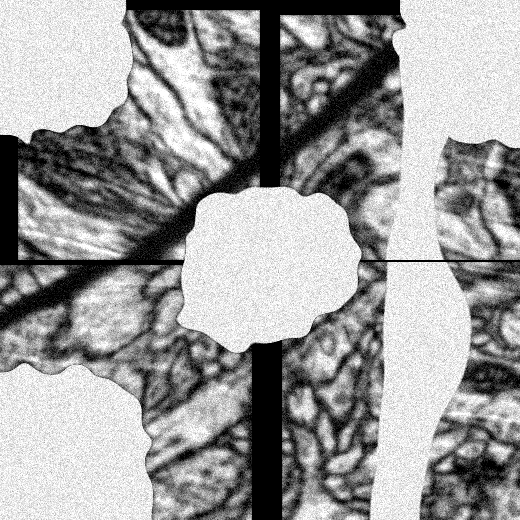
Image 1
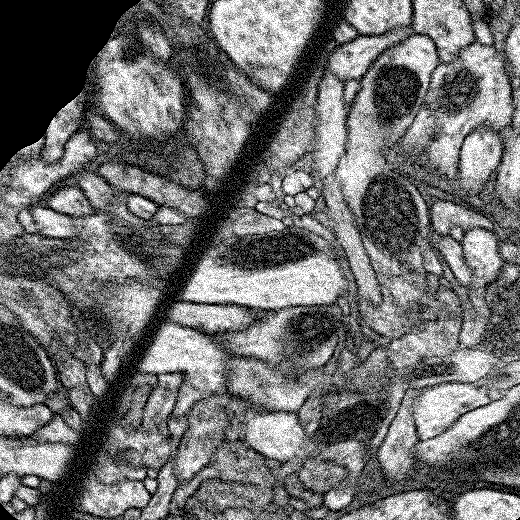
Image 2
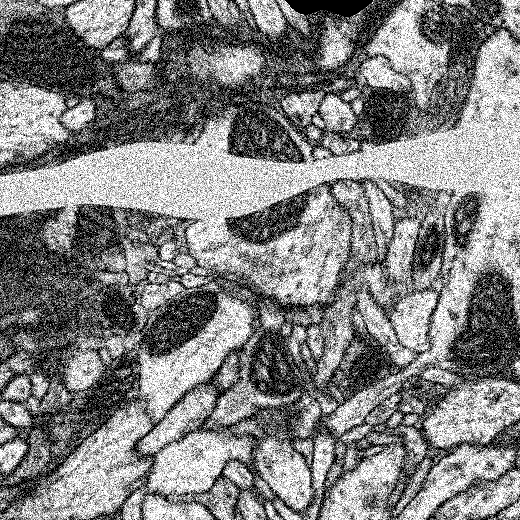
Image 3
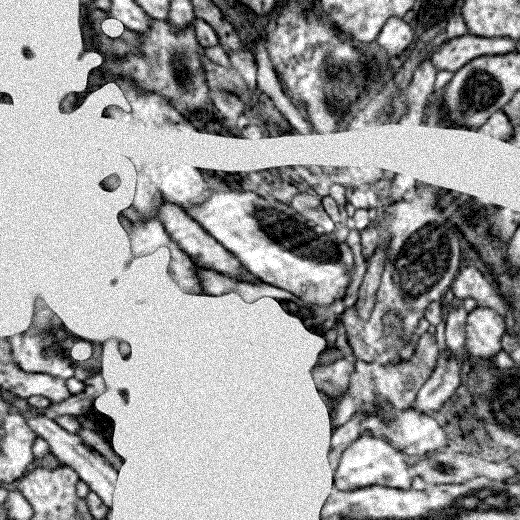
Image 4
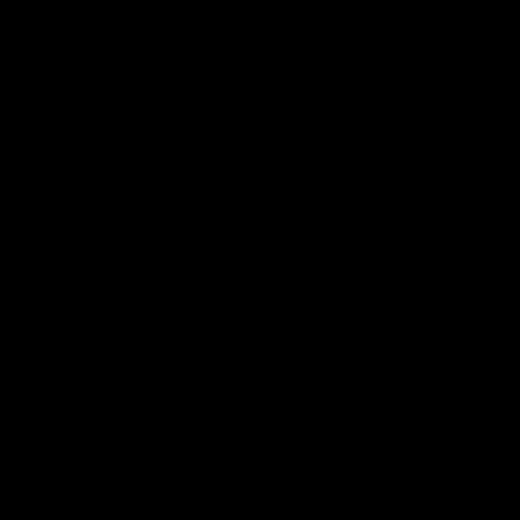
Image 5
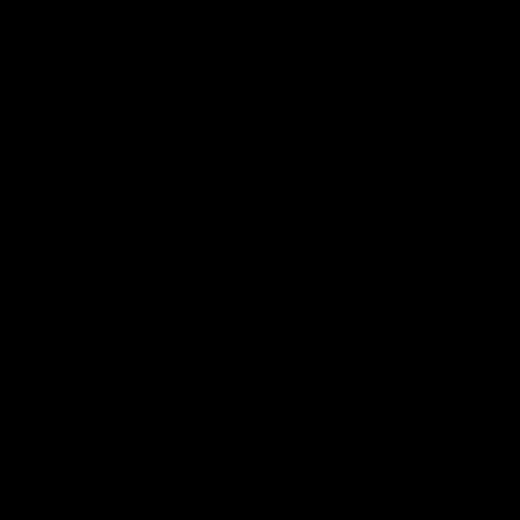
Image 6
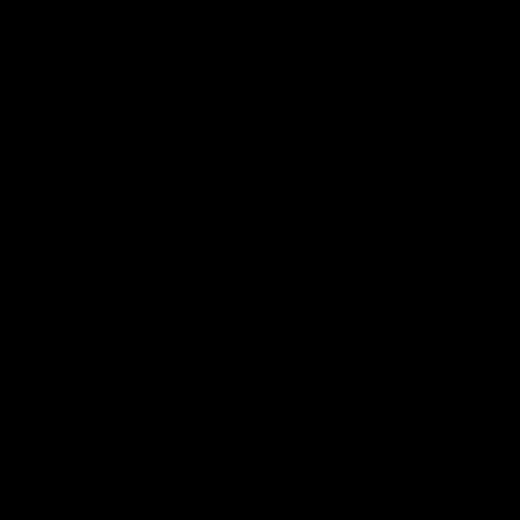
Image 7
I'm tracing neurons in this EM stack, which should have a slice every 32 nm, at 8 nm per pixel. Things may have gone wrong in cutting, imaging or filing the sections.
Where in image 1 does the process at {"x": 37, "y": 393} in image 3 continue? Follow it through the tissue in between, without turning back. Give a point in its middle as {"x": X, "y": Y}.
{"x": 27, "y": 285}

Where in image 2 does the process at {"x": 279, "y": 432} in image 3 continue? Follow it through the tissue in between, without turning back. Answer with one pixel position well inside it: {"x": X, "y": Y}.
{"x": 205, "y": 424}

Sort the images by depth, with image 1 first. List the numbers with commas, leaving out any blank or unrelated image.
1, 2, 4, 3

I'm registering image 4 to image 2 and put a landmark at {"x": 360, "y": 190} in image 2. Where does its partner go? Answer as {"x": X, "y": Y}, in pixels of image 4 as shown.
{"x": 410, "y": 228}

